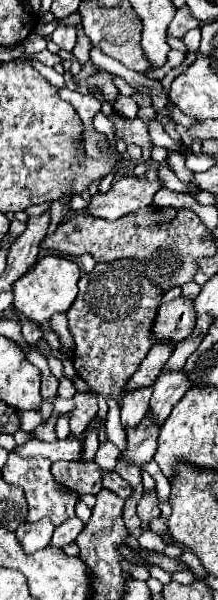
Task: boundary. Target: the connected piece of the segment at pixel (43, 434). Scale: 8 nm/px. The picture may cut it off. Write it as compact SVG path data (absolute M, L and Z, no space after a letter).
M49 419L45 425L39 425L39 427L35 429L35 437L45 439L45 441L55 441L55 439L57 439L57 437L55 437L55 421Z

